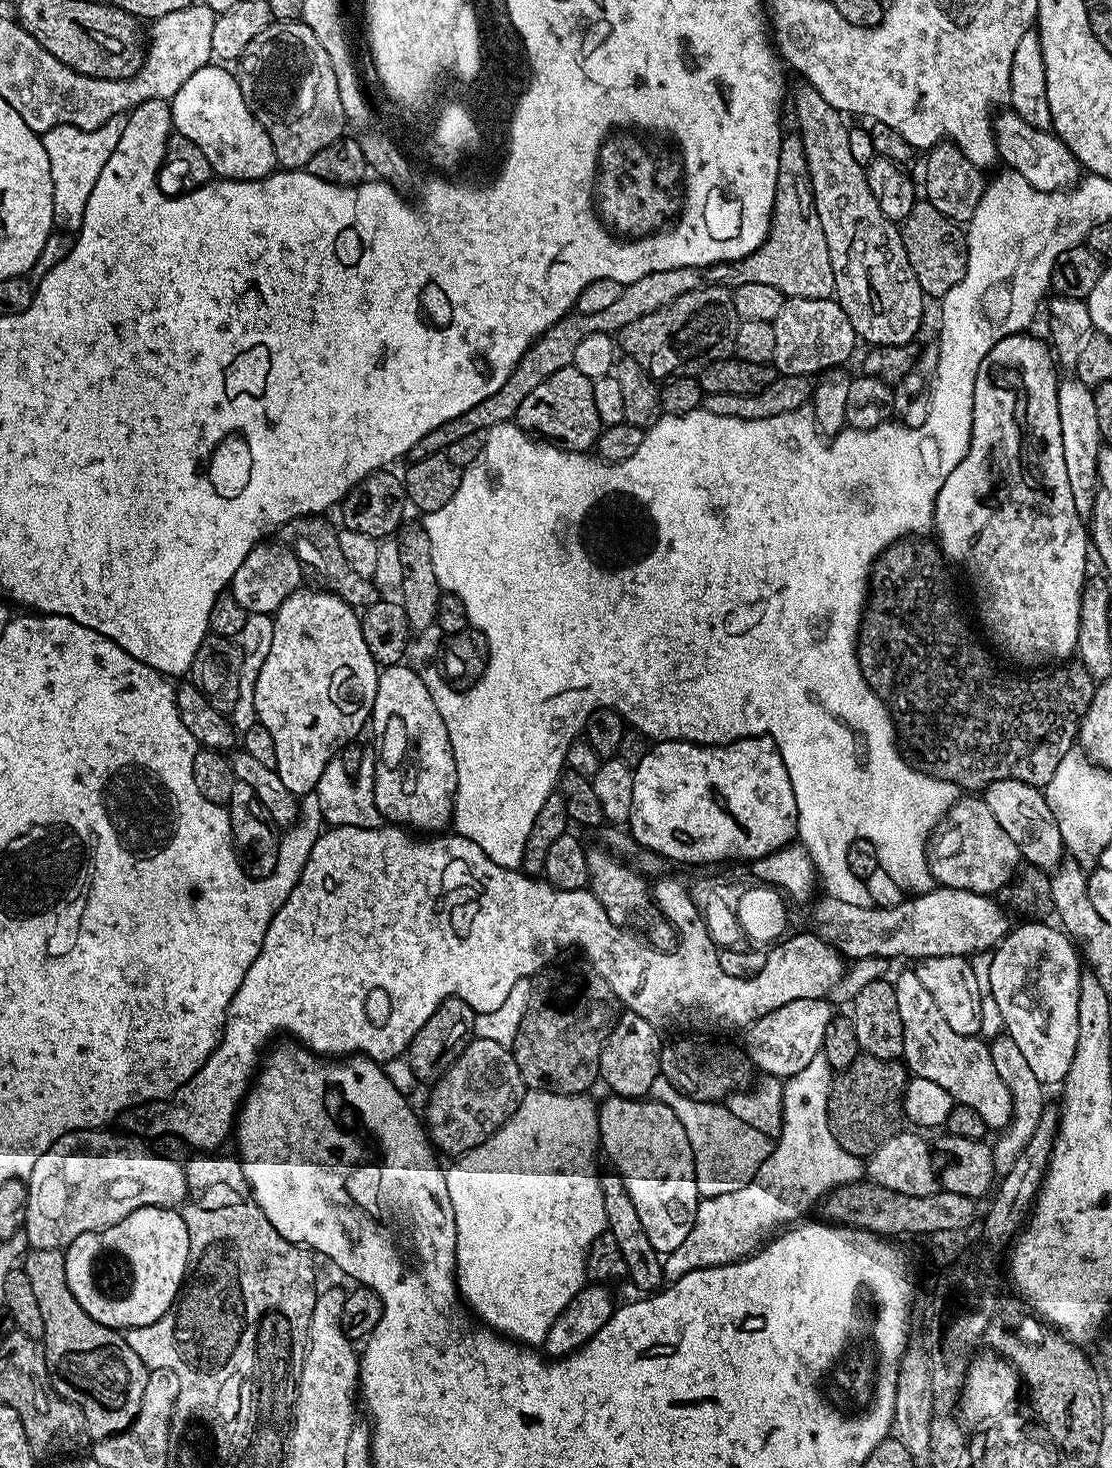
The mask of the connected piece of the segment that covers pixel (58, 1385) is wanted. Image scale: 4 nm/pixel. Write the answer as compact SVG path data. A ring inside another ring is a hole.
M33 1248L27 1254L22 1267L26 1278L30 1278L38 1311L42 1313L42 1347L54 1390L82 1410L89 1437L103 1438L124 1432L138 1414L150 1370L142 1358L126 1346L123 1334L115 1328L102 1326L102 1322L94 1322L94 1318L78 1306L78 1298L70 1294L66 1282L66 1258L61 1249Z

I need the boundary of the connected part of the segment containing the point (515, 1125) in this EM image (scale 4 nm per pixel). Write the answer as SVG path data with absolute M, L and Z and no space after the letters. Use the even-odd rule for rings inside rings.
M525 1091L522 1102L518 1106L518 1110L512 1116L511 1120L509 1120L507 1124L502 1125L486 1142L482 1142L474 1150L465 1152L463 1156L459 1157L459 1159L453 1163L456 1165L454 1165L452 1169L449 1167L446 1172L446 1190L448 1191L448 1197L450 1198L452 1217L456 1223L456 1287L459 1291L461 1301L463 1301L467 1307L468 1304L472 1307L473 1314L480 1319L477 1321L483 1322L487 1327L491 1328L492 1331L500 1333L501 1336L510 1340L515 1340L517 1344L523 1344L525 1346L540 1346L543 1345L545 1340L547 1340L548 1335L550 1334L550 1326L554 1326L554 1322L559 1318L561 1312L564 1312L566 1306L570 1306L572 1299L574 1299L574 1297L585 1288L586 1281L588 1280L588 1248L600 1234L606 1231L608 1226L608 1223L606 1222L606 1202L602 1198L602 1186L600 1185L601 1173L599 1171L596 1172L596 1152L598 1156L598 1149L601 1147L600 1114L597 1101L592 1101L590 1097L591 1095L588 1094L563 1096L562 1094L554 1094L553 1092Z

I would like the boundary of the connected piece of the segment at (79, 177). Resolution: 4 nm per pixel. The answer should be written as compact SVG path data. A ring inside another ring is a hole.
M116 118L92 132L69 124L59 124L49 132L43 133L42 139L46 146L46 158L50 158L50 174L54 186L52 222L57 229L65 228L69 234L80 231L90 190L94 190L94 182L98 182L98 174L102 174L102 166L110 162L110 154L114 154L118 138L122 138L122 133L120 133L120 120Z

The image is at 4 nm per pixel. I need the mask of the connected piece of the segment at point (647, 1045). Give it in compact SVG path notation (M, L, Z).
M624 1010L617 1015L616 1024L604 1041L600 1055L599 1079L608 1083L609 1093L633 1098L644 1098L651 1093L660 1075L660 1036L661 1033L638 1014Z

